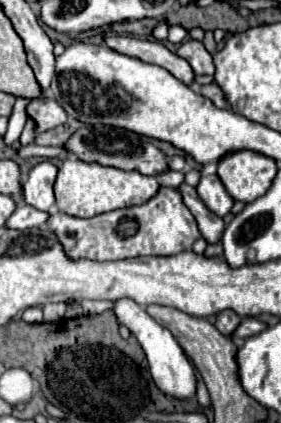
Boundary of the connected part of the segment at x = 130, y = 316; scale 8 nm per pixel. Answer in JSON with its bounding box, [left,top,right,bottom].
[113,298,195,398]

